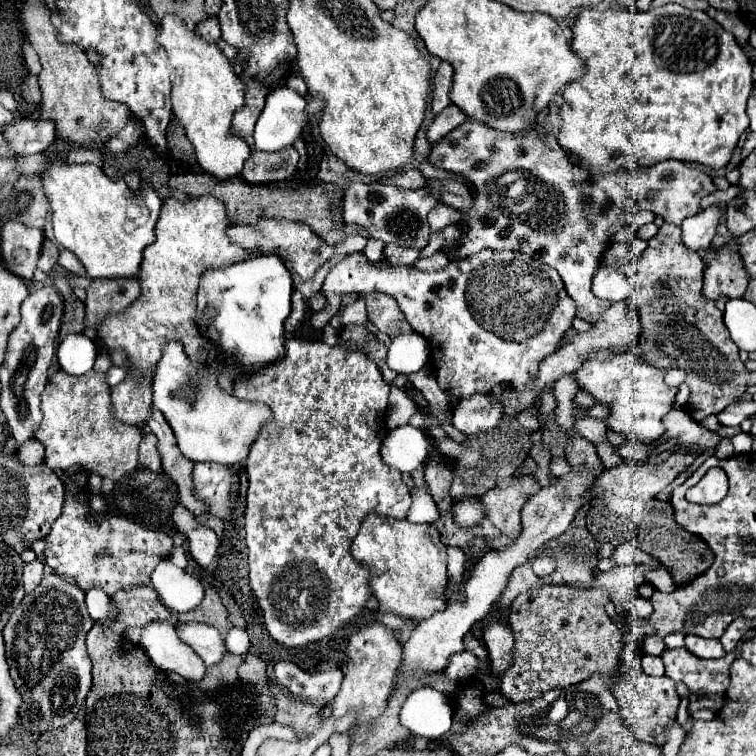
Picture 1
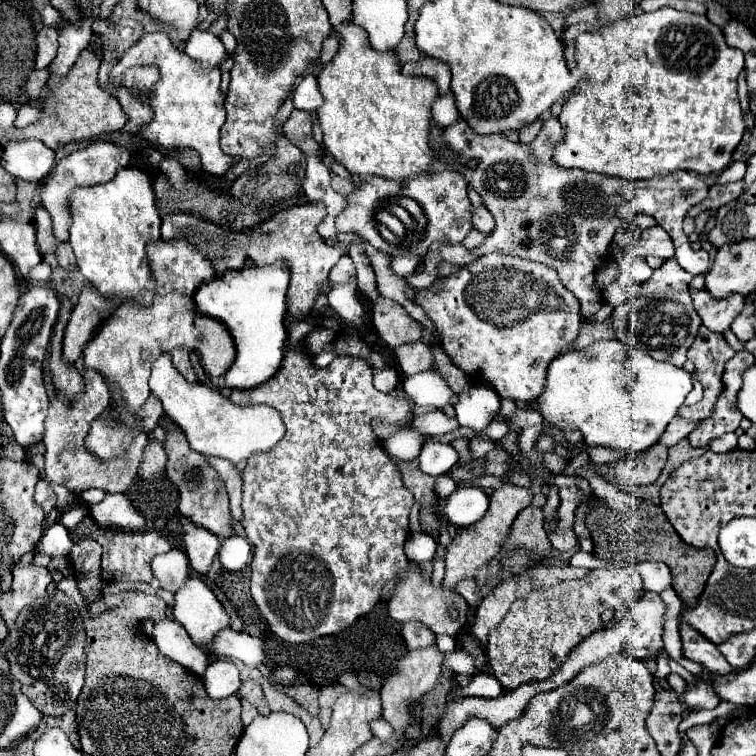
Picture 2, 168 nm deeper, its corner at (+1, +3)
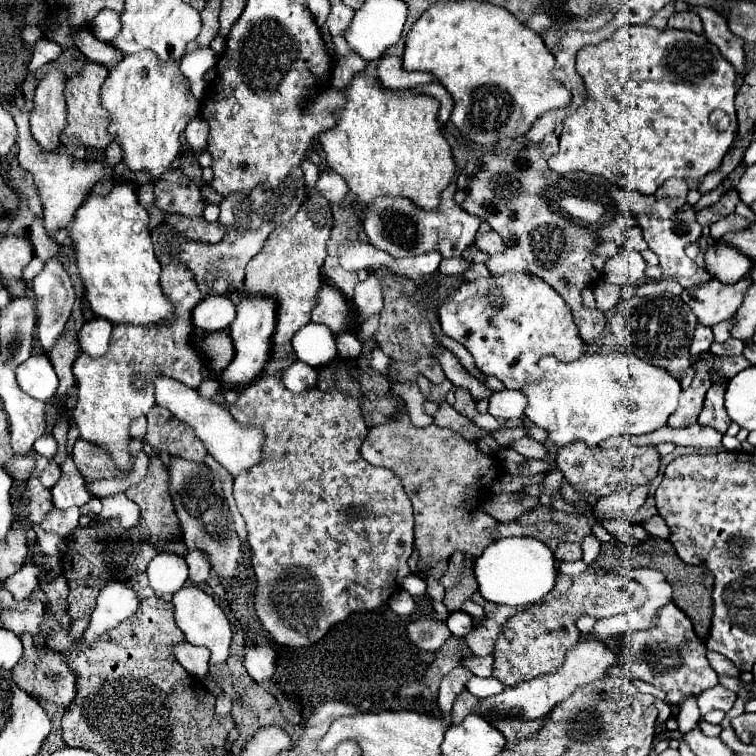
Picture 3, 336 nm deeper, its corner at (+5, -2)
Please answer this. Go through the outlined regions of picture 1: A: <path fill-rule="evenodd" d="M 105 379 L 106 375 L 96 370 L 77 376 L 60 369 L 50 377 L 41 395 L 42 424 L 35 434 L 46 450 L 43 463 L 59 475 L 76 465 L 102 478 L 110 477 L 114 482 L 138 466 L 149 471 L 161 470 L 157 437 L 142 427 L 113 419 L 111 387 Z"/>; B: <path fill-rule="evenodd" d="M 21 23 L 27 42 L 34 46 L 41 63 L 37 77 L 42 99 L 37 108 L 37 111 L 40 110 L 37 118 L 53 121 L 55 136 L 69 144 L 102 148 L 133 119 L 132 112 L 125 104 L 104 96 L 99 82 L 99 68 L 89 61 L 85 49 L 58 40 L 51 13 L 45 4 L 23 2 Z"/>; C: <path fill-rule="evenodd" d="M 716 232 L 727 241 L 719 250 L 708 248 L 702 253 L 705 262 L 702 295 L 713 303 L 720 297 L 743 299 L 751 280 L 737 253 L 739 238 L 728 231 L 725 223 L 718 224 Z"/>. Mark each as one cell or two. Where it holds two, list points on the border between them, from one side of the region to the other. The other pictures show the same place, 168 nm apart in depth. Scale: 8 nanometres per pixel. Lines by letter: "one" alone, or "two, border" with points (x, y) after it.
A: two, border (143, 431), (138, 445), (137, 460), (139, 465)
B: one
C: one

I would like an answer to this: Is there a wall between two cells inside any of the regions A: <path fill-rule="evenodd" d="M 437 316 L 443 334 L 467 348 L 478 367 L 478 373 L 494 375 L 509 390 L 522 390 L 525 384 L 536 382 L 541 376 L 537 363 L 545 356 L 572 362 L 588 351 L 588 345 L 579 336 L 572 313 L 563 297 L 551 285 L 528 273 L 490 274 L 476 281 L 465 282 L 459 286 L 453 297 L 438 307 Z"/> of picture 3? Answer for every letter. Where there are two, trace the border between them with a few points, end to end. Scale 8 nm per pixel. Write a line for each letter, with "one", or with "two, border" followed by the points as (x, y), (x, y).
A: one

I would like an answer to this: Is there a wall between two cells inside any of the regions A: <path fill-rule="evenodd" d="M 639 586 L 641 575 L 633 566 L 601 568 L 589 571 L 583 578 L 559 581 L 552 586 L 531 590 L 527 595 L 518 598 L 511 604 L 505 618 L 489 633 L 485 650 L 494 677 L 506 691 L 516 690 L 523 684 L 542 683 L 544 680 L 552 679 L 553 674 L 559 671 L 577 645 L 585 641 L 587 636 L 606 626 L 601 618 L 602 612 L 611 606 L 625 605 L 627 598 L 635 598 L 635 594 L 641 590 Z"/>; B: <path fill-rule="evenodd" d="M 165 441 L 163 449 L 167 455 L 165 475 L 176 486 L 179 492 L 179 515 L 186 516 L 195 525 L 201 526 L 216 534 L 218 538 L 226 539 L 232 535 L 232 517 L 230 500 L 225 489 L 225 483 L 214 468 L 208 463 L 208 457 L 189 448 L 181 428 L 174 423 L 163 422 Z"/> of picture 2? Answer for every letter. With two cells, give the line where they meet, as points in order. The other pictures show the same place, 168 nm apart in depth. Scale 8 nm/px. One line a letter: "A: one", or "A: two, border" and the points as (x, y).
A: one
B: one

